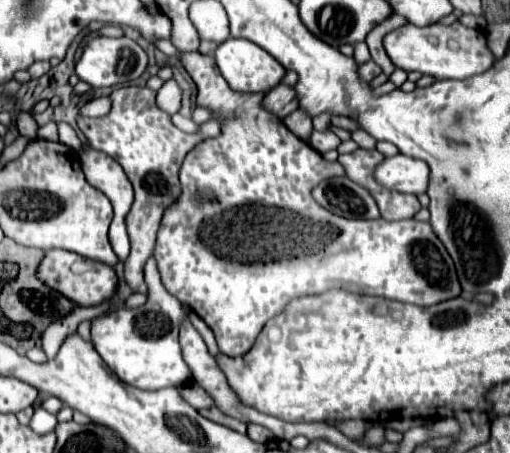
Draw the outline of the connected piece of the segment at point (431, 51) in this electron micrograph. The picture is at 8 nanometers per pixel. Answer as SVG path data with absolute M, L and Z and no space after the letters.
M458 20L450 26L444 24L432 24L418 28L414 24L406 24L394 32L388 32L384 36L384 48L394 62L396 68L402 68L406 72L418 70L422 74L430 74L434 78L456 78L464 80L474 74L486 72L494 64L494 56L488 50L484 32L476 28L466 28Z

